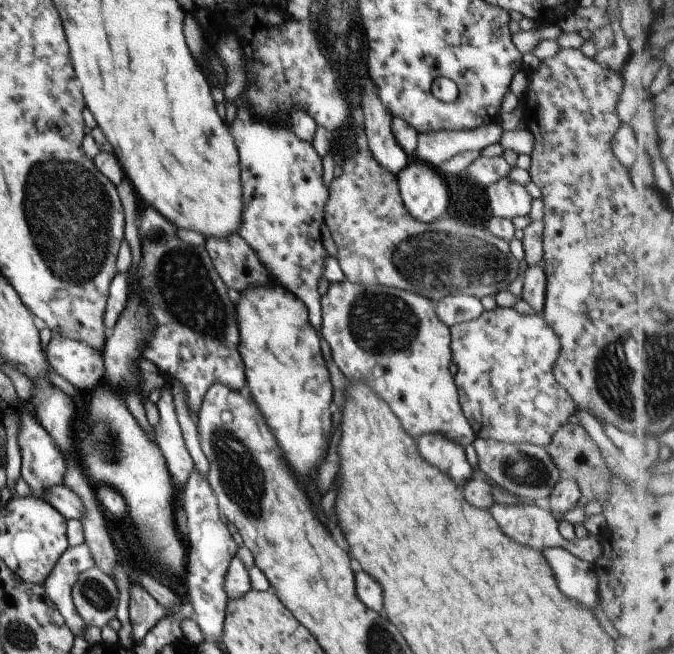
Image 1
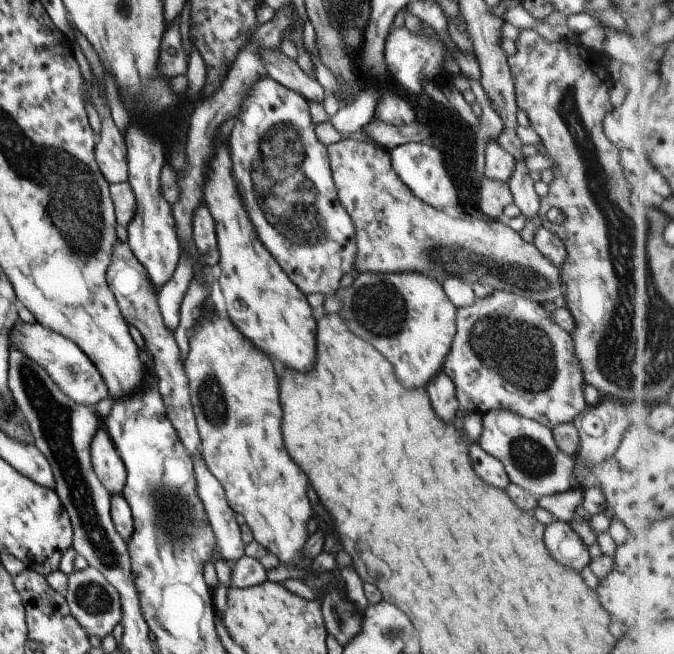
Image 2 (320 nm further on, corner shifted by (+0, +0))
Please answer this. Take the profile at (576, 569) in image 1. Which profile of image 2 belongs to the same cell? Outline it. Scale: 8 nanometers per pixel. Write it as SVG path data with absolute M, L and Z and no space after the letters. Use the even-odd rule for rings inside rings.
M554 521L544 525L543 544L557 562L573 570L580 571L591 560L587 547L569 523Z

